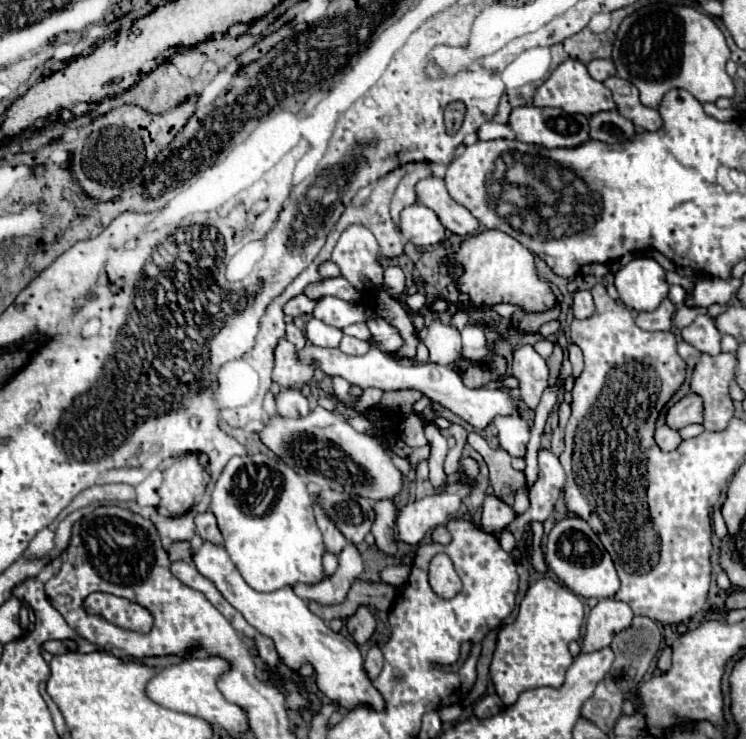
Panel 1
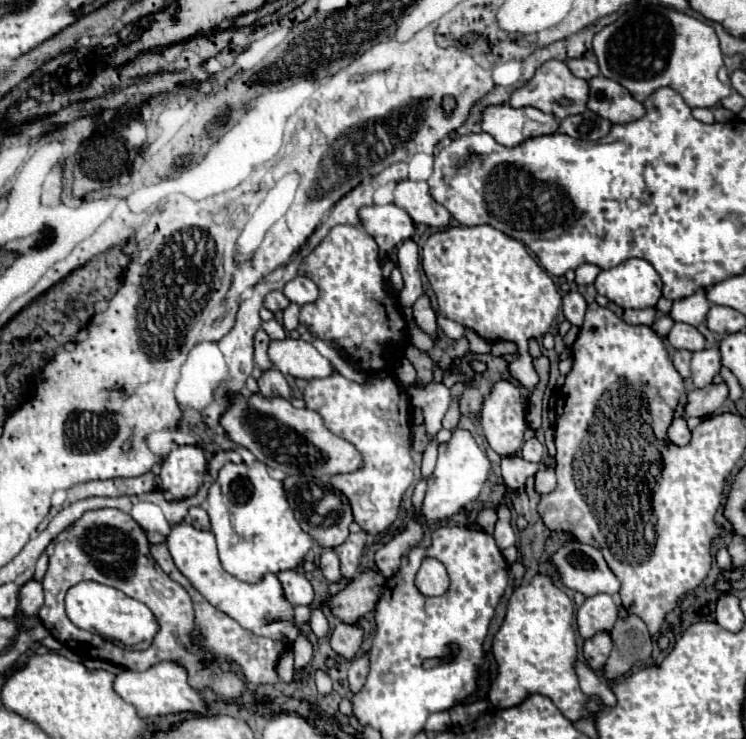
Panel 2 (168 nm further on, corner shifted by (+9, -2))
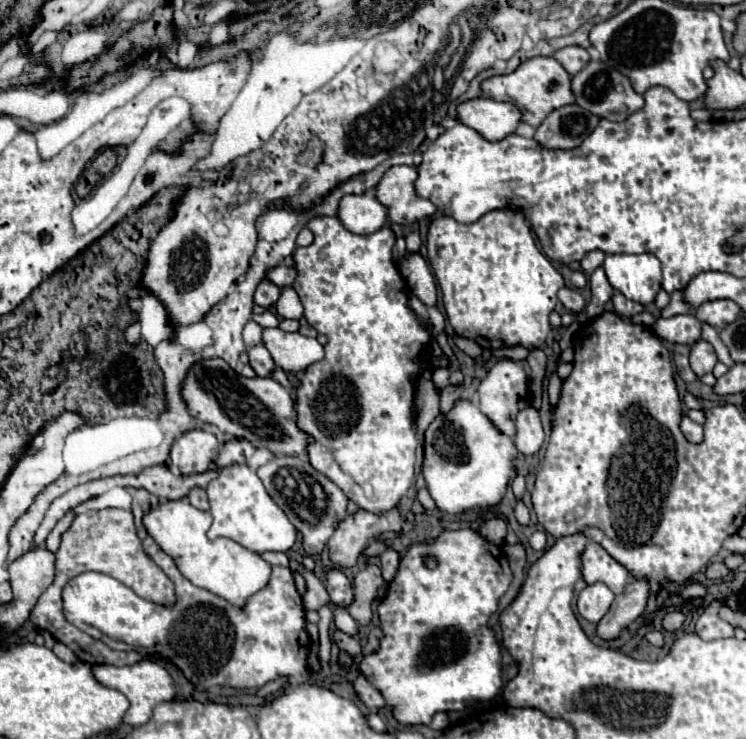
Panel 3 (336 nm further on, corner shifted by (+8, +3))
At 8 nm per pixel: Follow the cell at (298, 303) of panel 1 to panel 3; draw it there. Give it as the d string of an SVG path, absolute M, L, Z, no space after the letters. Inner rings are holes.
M262 281L254 293L254 303L262 305L262 307L270 307L280 299L280 289L272 283L272 281Z

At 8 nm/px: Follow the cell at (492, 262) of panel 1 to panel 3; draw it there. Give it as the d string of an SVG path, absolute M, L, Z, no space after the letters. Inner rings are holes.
M510 209L490 211L468 225L458 223L452 217L438 217L428 229L426 249L428 261L442 289L442 303L448 321L458 335L468 337L490 351L512 345L536 349L546 341L548 333L552 331L548 317L558 303L556 293L560 287L564 287L564 279L538 251L530 225L526 223L522 213L514 213Z

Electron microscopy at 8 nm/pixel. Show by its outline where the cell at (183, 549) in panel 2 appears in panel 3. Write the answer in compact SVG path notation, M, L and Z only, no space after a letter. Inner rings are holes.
M188 499L166 501L158 505L144 517L144 527L156 539L156 543L174 559L180 573L200 589L212 591L220 595L234 607L244 607L244 603L256 595L256 591L264 589L270 581L272 567L258 553L252 553L232 539L216 539L210 541L206 531L212 525L212 517L208 511L200 511L188 503Z

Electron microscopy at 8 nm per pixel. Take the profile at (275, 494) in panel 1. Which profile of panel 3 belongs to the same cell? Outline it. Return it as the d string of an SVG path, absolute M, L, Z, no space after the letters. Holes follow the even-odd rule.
M230 465L226 467L216 479L208 483L208 501L210 501L210 513L214 517L214 523L208 531L210 539L228 537L242 547L254 551L254 553L268 553L268 551L282 551L294 547L298 539L296 527L288 521L284 511L272 501L268 491L264 491L262 481L258 479L256 471L252 471L248 465Z

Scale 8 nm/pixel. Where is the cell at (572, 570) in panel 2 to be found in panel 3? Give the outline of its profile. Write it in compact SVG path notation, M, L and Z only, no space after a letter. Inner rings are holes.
M588 541L586 549L582 551L582 577L586 583L606 583L612 593L622 593L630 573L614 561L598 543Z

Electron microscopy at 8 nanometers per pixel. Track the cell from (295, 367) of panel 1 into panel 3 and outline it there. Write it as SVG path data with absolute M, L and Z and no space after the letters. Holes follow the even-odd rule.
M248 321L244 327L244 343L246 347L256 347L262 343L262 327L256 321Z

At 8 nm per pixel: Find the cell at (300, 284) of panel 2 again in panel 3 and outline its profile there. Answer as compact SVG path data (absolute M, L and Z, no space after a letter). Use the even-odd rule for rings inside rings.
M278 265L278 267L274 267L274 269L270 269L270 271L266 273L266 279L272 281L274 285L278 285L280 289L292 287L294 281L296 281L296 269L294 269L294 267Z

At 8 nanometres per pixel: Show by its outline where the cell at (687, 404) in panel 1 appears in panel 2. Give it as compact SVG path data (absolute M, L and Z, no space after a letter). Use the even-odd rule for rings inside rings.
M725 382L721 384L709 384L705 388L693 390L687 394L689 402L685 406L685 418L691 416L707 416L713 414L729 396L729 388Z

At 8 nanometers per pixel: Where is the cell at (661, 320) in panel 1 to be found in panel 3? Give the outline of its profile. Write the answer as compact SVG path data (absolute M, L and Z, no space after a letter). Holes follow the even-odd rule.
M614 291L612 303L614 303L614 309L616 309L616 313L618 313L618 315L622 315L622 317L628 317L628 319L644 311L644 305L642 305L642 303L630 301L630 299L626 299L622 293L618 293L618 291Z

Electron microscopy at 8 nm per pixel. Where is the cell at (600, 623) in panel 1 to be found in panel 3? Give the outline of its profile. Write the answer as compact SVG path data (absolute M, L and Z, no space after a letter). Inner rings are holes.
M594 583L594 585L586 585L580 595L578 595L578 613L590 621L590 623L598 623L604 613L610 609L614 599L614 593L604 585L604 583Z

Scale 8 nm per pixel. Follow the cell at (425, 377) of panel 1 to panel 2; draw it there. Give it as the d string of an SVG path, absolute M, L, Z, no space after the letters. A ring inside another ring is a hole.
M283 338L269 342L269 360L277 370L293 378L325 378L331 376L333 366L309 342Z

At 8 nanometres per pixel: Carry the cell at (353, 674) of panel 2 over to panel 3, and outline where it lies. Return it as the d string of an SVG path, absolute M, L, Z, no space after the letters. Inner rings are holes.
M358 675L354 681L354 691L358 695L358 699L366 705L366 707L384 707L384 699L382 695L366 681L364 675Z

